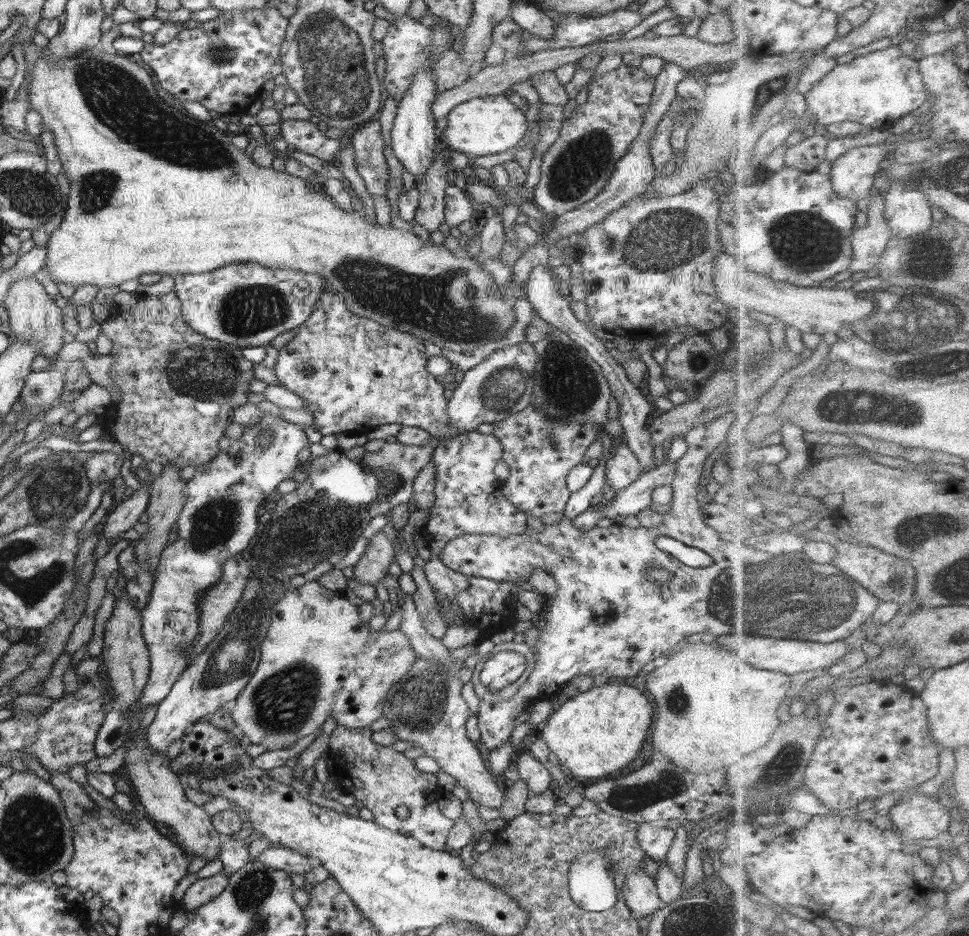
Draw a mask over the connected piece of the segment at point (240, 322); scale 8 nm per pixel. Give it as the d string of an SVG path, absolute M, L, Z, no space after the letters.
M230 263L212 272L188 273L174 276L174 293L181 302L182 318L198 334L220 340L240 348L266 346L283 332L304 324L314 312L320 296L327 291L327 280L318 273L305 273L296 269L266 268L263 264Z

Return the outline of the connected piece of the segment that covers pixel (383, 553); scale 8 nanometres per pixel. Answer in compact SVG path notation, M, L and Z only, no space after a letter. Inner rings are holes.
M378 532L370 538L360 561L353 567L356 580L376 585L379 580L389 575L390 564L395 560L395 548L390 544L384 532Z

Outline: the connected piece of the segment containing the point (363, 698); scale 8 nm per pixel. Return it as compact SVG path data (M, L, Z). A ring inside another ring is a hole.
M318 581L289 588L273 604L269 613L270 628L260 644L257 669L230 710L239 732L248 737L250 743L269 750L291 748L308 734L318 735L328 716L344 728L368 728L383 717L383 706L391 696L391 690L410 672L417 654L402 630L374 632L368 623L362 624L358 607L348 601L344 593L328 590Z

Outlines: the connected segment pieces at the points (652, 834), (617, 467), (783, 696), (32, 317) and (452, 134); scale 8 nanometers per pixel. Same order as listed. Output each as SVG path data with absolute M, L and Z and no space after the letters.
M641 823L637 827L637 839L641 849L654 861L664 859L674 840L675 830L662 823Z
M625 439L617 446L612 449L612 455L605 465L605 482L608 482L615 493L626 486L630 487L645 471L636 455L626 446Z
M711 638L708 644L690 643L686 649L672 652L663 662L659 662L652 673L646 675L646 692L655 705L656 718L650 738L654 748L671 758L671 761L690 772L704 773L726 769L738 759L747 759L749 754L764 748L781 727L778 708L782 702L789 702L788 692L792 690L792 675L785 672L756 668L736 658L730 658L718 649Z
M40 275L32 278L19 278L13 284L10 284L8 295L4 297L3 302L9 314L10 328L13 336L19 340L33 342L38 355L44 355L50 364L56 363L55 359L60 352L60 348L65 346L64 334L66 329L62 325L62 309L58 307L54 298L46 293L41 284Z
M504 95L464 101L456 105L445 118L447 126L443 133L439 132L439 138L448 144L448 149L464 153L471 159L476 156L492 156L515 148L527 129L524 112Z

